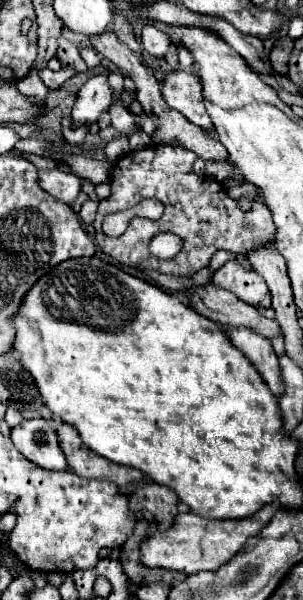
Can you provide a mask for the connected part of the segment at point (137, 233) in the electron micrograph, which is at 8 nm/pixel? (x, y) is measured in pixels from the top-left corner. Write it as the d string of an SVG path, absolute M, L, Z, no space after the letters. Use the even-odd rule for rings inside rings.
M151 144L117 160L115 176L111 176L111 196L99 202L99 212L93 222L97 232L95 240L99 236L99 248L121 264L175 276L193 276L201 268L207 268L211 256L221 248L241 256L247 256L257 248L265 248L267 244L275 248L275 224L269 208L263 202L253 202L251 210L241 210L239 200L231 198L217 180L191 170L197 158L194 152L185 148ZM145 198L165 204L165 212L159 220L135 216L119 238L111 238L101 230L101 222L107 214L133 208ZM159 232L173 232L181 236L183 248L175 258L157 260L149 254L149 240Z

